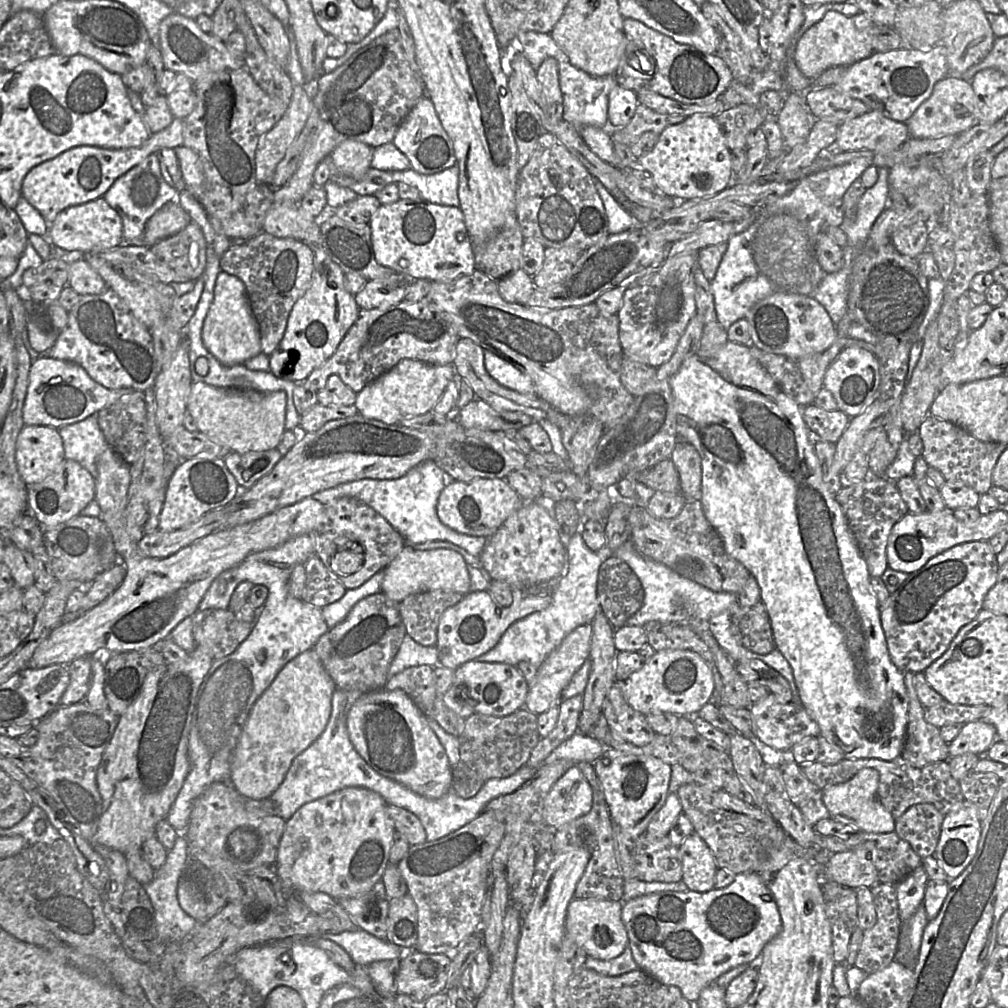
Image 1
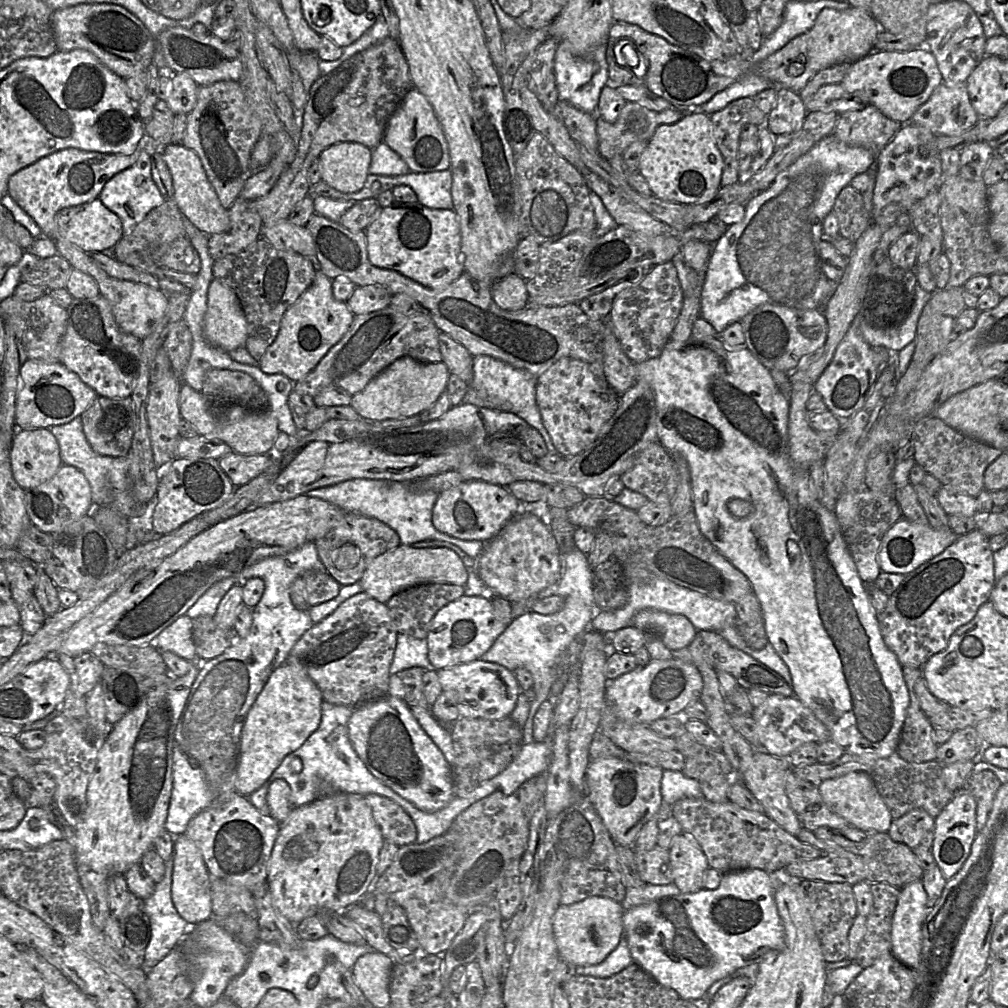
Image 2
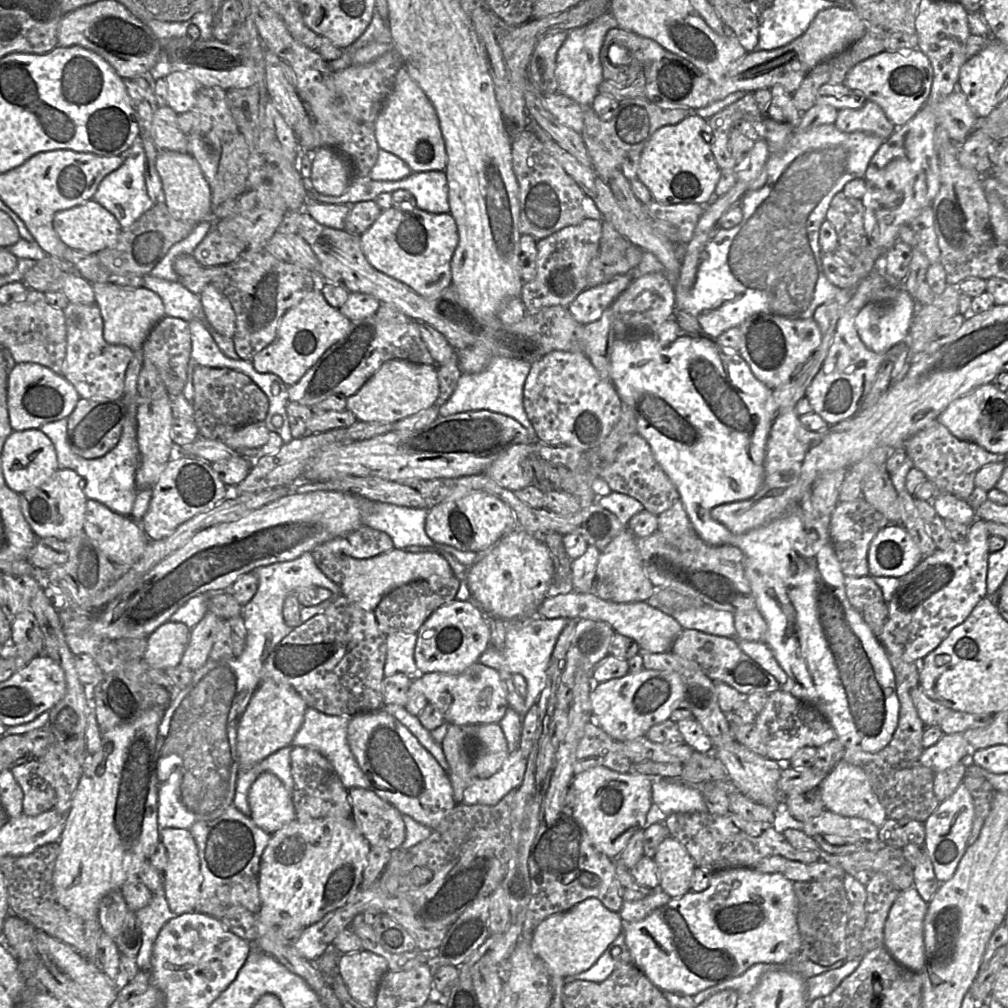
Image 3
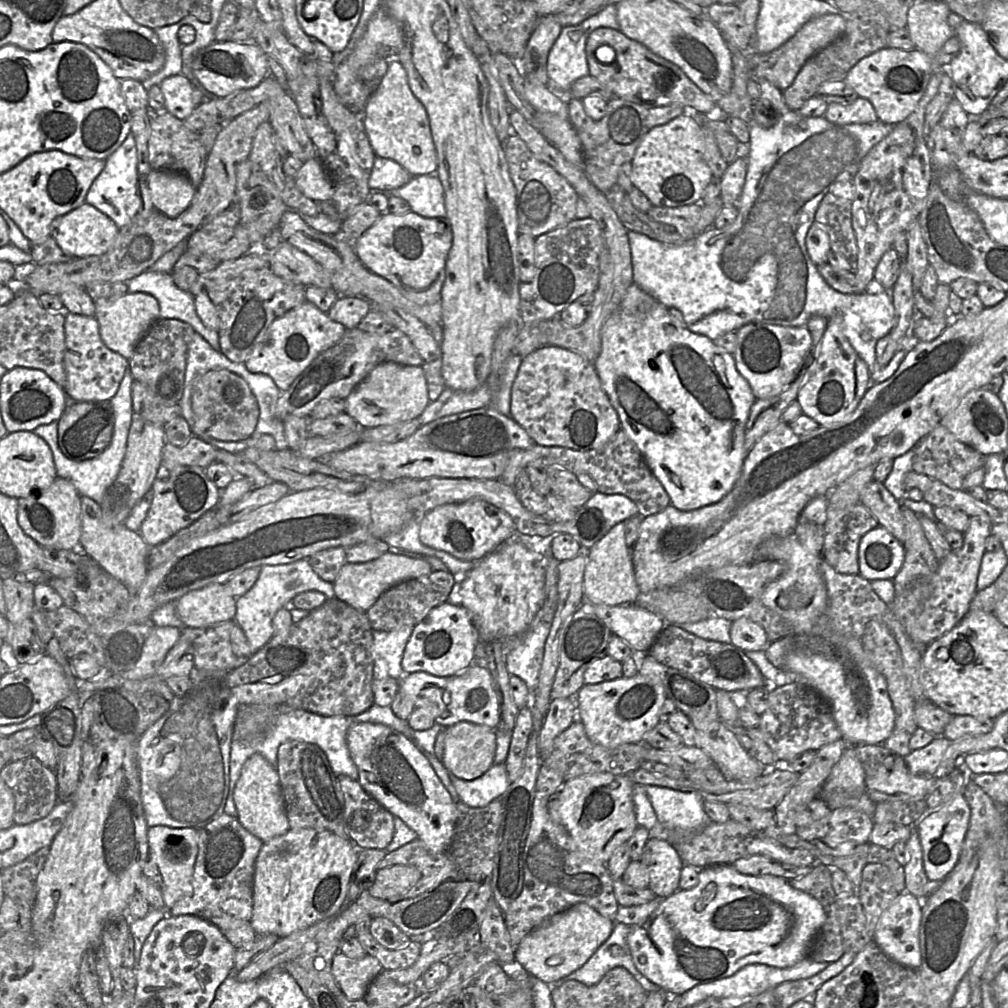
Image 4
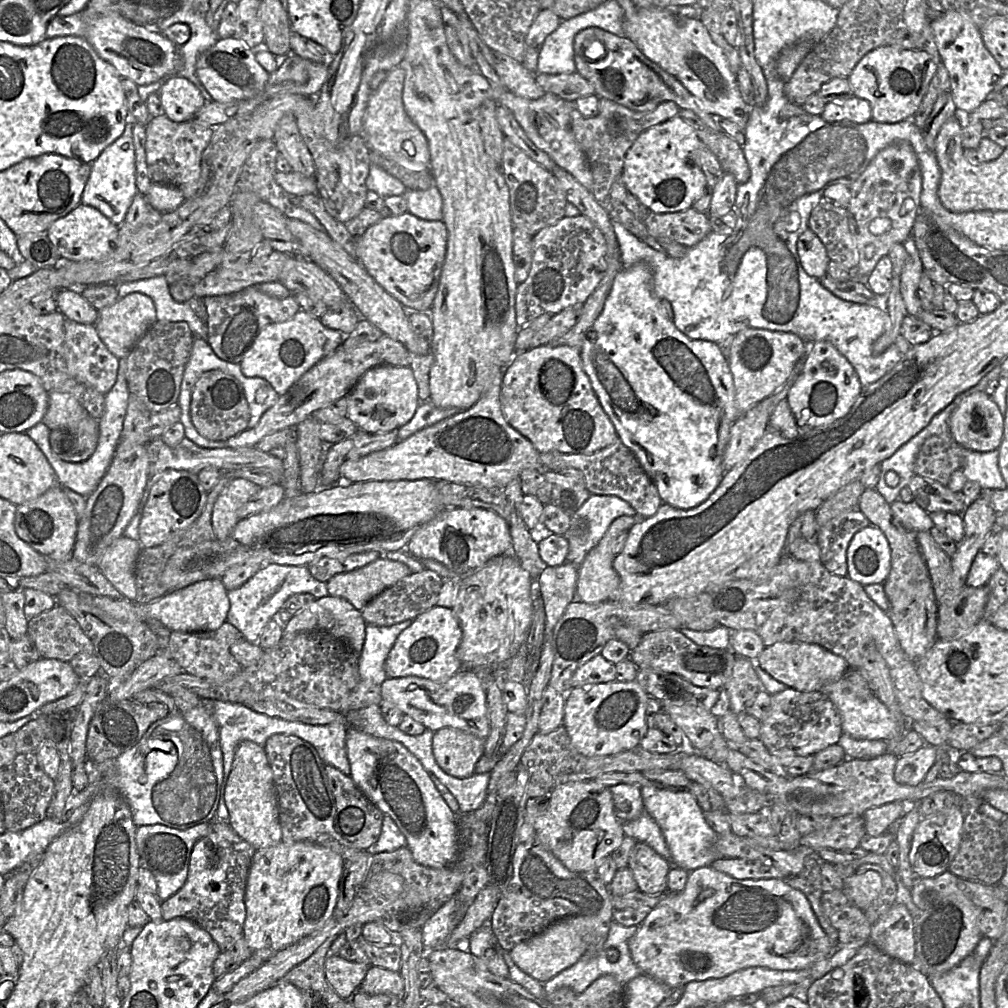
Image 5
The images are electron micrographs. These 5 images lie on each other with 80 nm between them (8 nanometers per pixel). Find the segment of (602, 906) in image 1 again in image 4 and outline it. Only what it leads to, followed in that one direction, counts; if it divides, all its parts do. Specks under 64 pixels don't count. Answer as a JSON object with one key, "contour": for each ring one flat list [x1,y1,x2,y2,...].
{"contour":[[585,903,556,914,531,931,515,947,514,960,529,974,546,984,571,974,582,967,611,935,615,924]]}

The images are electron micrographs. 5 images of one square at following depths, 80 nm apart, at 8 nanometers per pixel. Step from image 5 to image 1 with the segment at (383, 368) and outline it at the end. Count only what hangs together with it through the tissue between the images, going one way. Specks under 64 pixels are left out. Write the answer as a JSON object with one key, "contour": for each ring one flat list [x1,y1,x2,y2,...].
{"contour":[[405,358,358,392,354,406,366,418,398,425,403,419,432,411,454,375,452,364,428,364]]}

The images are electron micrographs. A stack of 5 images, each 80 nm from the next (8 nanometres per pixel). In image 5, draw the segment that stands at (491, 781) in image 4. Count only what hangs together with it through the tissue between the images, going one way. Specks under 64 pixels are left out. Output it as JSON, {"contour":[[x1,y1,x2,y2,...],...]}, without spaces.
{"contour":[[474,773,472,780,444,785,459,804,459,813,467,813,480,808,486,797,490,773]]}

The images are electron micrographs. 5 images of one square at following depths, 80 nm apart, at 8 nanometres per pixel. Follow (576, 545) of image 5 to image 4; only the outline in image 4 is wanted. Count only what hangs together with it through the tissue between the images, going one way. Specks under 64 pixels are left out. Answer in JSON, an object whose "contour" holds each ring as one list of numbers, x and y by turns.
{"contour":[[595,492,583,507,597,508,602,512,607,529,611,529,619,522,624,522,639,510,635,502,621,494,605,494]]}

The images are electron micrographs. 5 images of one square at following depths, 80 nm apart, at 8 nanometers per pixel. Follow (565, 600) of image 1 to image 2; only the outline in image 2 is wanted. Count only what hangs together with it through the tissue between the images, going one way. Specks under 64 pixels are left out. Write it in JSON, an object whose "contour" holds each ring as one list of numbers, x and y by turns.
{"contour":[[576,547,566,556,566,560,560,554,560,562,562,566,560,577,555,585,556,595,562,596,565,600,564,607,554,614,528,612,515,618,479,659,502,665,512,672,518,668,525,668,531,673,533,685,529,713,523,726,523,745,533,742,533,717,541,703,547,699,551,686,556,680,560,657,576,637,591,627,591,619,601,612,594,600,593,568,588,562,587,554]]}

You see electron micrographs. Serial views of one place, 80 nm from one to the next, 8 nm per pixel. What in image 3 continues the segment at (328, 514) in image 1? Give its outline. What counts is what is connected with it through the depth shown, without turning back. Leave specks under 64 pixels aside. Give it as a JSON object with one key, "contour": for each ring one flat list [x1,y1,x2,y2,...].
{"contour":[[362,525,352,532,317,545,312,555,321,572,340,585,353,559,372,558,393,548,393,540,387,533]]}

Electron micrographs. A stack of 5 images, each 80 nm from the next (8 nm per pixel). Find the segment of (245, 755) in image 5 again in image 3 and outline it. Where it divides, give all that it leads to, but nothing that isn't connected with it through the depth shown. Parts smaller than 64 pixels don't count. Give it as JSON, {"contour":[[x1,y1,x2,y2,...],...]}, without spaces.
{"contour":[[263,772,256,778,248,791,247,801,253,822,270,835,295,818,290,792,272,773]]}

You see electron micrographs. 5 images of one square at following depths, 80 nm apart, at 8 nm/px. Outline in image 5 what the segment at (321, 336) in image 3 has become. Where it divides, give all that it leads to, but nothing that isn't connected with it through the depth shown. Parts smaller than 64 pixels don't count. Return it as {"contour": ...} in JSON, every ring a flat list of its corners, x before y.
{"contour":[[299,310,292,318,267,325,256,337,239,363,246,377,267,380,282,396,311,367,334,352,342,343,344,334,327,328,320,319]]}

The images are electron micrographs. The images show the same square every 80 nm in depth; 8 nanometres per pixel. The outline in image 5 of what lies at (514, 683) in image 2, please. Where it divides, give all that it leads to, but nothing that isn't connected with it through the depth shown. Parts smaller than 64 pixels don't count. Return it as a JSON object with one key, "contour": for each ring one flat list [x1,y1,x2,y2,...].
{"contour":[[460,670,446,681,432,681,417,676,387,678,381,684,382,702,392,703,398,707,404,715,412,717,423,724,427,730,436,731,441,728,456,728,463,730,485,740,489,735,489,721,487,718,487,695,481,677,474,671]]}

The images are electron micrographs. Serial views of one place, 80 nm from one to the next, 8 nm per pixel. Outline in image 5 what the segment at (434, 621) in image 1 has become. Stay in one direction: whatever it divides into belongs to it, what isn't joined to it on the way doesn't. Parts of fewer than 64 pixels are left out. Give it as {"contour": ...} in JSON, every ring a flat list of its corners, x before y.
{"contour":[[432,570,411,573,368,602,361,610,362,616,367,624,377,626,391,626,408,619,414,620,436,605,443,583,443,578]]}

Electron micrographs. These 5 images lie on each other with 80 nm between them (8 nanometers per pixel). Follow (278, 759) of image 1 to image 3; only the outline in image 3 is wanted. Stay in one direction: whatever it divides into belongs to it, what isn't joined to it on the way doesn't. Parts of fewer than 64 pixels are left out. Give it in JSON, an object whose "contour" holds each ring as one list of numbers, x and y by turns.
{"contour":[[271,679,262,682,252,696,237,728,237,756,241,770,256,764,281,748,290,746,300,729,307,705,289,685]]}

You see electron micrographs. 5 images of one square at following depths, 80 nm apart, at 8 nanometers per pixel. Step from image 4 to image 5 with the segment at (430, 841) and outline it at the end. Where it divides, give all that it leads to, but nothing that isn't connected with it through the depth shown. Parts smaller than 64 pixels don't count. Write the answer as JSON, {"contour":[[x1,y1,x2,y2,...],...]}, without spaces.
{"contour":[[350,728,346,735,347,756,350,762,350,776,356,786,385,815,388,815,406,838,415,861,432,868,443,868,452,865,457,859,457,816,449,808,437,790,431,775,420,761,401,743,376,737]]}

